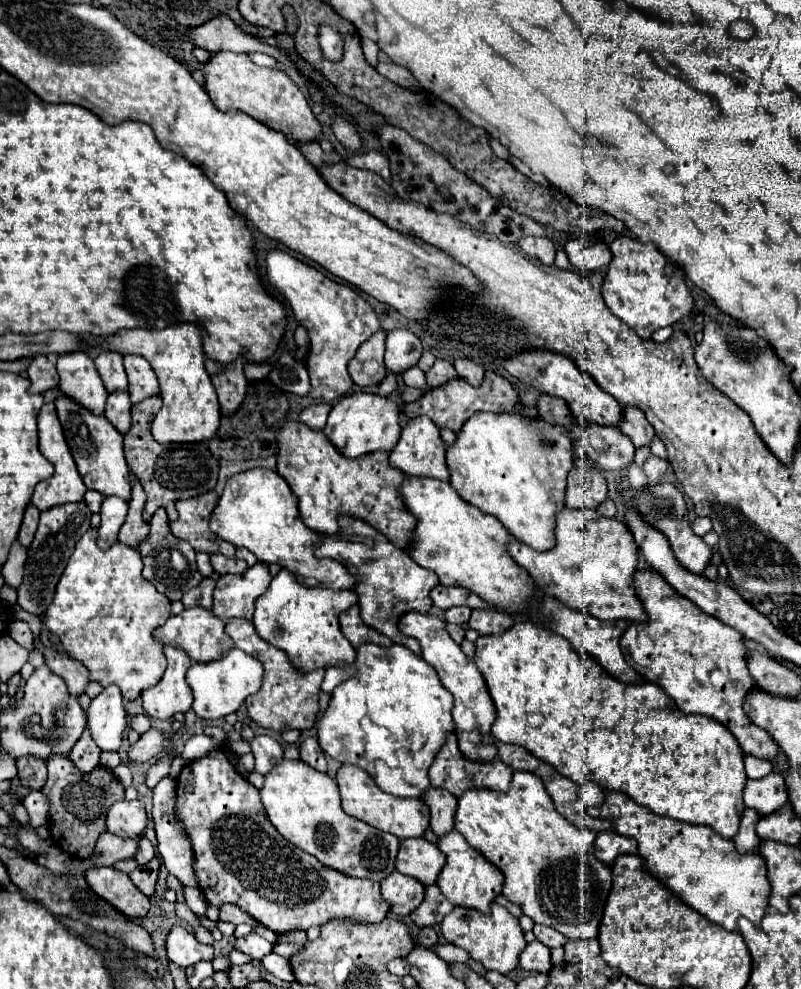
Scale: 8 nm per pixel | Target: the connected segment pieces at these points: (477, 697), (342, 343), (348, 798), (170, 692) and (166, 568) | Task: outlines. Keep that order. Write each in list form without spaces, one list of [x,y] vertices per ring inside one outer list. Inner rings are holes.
[[[408,612],[400,618],[398,624],[400,632],[404,636],[412,636],[420,642],[422,646],[422,658],[434,666],[434,670],[440,676],[440,682],[446,690],[450,690],[450,694],[454,696],[454,724],[456,724],[456,736],[458,736],[458,746],[464,758],[472,760],[472,762],[492,762],[496,758],[496,748],[484,748],[480,744],[482,736],[490,734],[490,728],[496,720],[496,706],[490,698],[490,692],[486,688],[486,682],[480,674],[480,670],[476,668],[476,664],[460,650],[460,646],[450,638],[450,634],[446,632],[446,622],[442,622],[438,616],[434,614],[420,614],[420,612]]]
[[[280,250],[268,252],[266,266],[268,266],[268,280],[284,294],[290,308],[294,310],[298,324],[302,324],[310,336],[306,368],[312,386],[308,398],[332,402],[344,396],[354,386],[348,374],[348,362],[354,358],[358,346],[380,330],[376,312],[352,288],[330,280],[320,270],[292,258],[286,252]]]
[[[342,764],[340,770],[336,772],[336,782],[340,786],[340,796],[342,796],[342,808],[348,816],[362,820],[378,830],[390,832],[394,836],[398,836],[400,840],[406,838],[416,838],[422,836],[424,830],[430,824],[430,816],[428,816],[428,806],[420,800],[420,798],[398,798],[392,794],[382,792],[372,778],[368,776],[368,772],[364,772],[358,766],[352,764]]]
[[[166,646],[164,656],[168,668],[162,680],[142,694],[142,706],[148,716],[162,720],[172,718],[176,712],[184,714],[192,708],[192,688],[186,682],[186,672],[192,666],[190,658],[176,646]]]
[[[158,508],[156,514],[150,520],[150,536],[138,546],[138,552],[142,554],[144,560],[144,578],[148,582],[152,582],[156,586],[158,592],[162,592],[168,600],[180,600],[184,596],[184,592],[192,590],[194,586],[200,584],[202,574],[196,568],[196,552],[192,550],[192,546],[184,540],[178,540],[176,536],[172,536],[170,526],[168,526],[168,516],[164,508]],[[172,554],[180,554],[182,556],[182,564],[178,566],[178,562],[172,560]]]

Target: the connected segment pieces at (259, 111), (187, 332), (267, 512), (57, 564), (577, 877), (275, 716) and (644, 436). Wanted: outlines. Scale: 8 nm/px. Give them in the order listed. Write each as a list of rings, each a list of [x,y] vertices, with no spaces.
[[[216,52],[206,64],[202,64],[202,74],[204,88],[218,110],[240,110],[268,128],[294,138],[296,142],[312,142],[322,132],[322,126],[314,118],[304,92],[282,70],[262,68],[254,64],[248,54]]]
[[[180,324],[166,330],[124,330],[110,338],[84,336],[90,348],[114,350],[120,354],[144,356],[160,382],[160,398],[164,402],[162,410],[152,422],[152,436],[160,444],[188,444],[210,440],[220,426],[220,406],[212,380],[204,368],[204,350],[200,328],[194,324]]]
[[[266,468],[234,474],[212,514],[210,528],[222,540],[248,548],[260,562],[280,564],[290,574],[306,580],[306,586],[320,586],[332,590],[354,590],[356,578],[332,558],[316,558],[314,550],[320,546],[320,534],[310,530],[298,514],[298,498],[292,494],[286,480]]]
[[[86,502],[64,504],[60,508],[50,508],[48,512],[40,514],[40,526],[36,530],[36,538],[34,538],[32,546],[28,548],[24,580],[18,588],[18,604],[26,612],[30,612],[38,618],[44,616],[46,608],[50,606],[50,602],[54,598],[56,584],[58,584],[58,580],[66,568],[66,562],[68,562],[76,542],[90,528],[90,516],[92,516],[92,512],[88,510]]]
[[[514,772],[508,794],[494,790],[468,790],[462,798],[458,798],[456,830],[488,862],[502,870],[506,878],[502,894],[510,902],[518,904],[522,912],[536,924],[550,926],[562,932],[568,940],[598,936],[598,926],[612,886],[612,874],[608,866],[596,860],[592,852],[596,832],[584,826],[574,826],[564,816],[560,816],[538,776],[532,776],[530,772]]]
[[[230,620],[226,624],[226,634],[234,640],[236,648],[248,652],[250,656],[254,656],[256,660],[262,662],[264,666],[264,684],[260,688],[260,692],[256,696],[250,696],[246,700],[246,708],[248,708],[248,716],[262,728],[274,730],[274,732],[286,732],[286,730],[310,730],[316,724],[316,716],[320,712],[318,706],[318,694],[320,694],[320,684],[324,680],[324,670],[316,670],[310,674],[300,674],[294,670],[294,666],[288,662],[288,656],[280,650],[274,648],[272,644],[264,642],[256,630],[254,624],[248,620]]]
[[[626,406],[624,408],[624,420],[622,420],[622,424],[618,428],[622,428],[622,432],[634,442],[636,448],[648,446],[652,442],[652,438],[654,438],[654,428],[646,420],[644,412],[640,412],[640,408]]]

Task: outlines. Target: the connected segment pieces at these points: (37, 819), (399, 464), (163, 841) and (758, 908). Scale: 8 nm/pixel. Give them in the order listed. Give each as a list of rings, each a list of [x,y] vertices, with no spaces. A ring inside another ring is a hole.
[[[30,792],[22,804],[26,806],[28,814],[30,814],[30,824],[32,826],[42,826],[42,822],[48,820],[48,798],[46,796],[38,796],[38,792]]]
[[[428,416],[412,418],[406,428],[402,430],[402,438],[396,444],[396,448],[390,452],[390,464],[392,468],[402,470],[406,476],[428,476],[442,482],[448,482],[448,466],[446,466],[446,446],[442,444],[440,430]]]
[[[164,776],[154,788],[154,808],[152,808],[158,852],[170,874],[174,874],[184,886],[196,888],[196,878],[192,872],[192,846],[188,844],[184,832],[176,828],[176,816],[172,816],[174,800],[176,800],[176,782],[174,778]]]
[[[606,790],[606,802],[600,808],[592,808],[590,814],[606,818],[606,810],[614,820],[616,832],[638,840],[638,854],[644,858],[646,870],[678,894],[684,904],[728,930],[738,930],[740,916],[760,926],[768,908],[770,882],[766,862],[764,858],[760,860],[758,852],[740,854],[734,840],[722,838],[706,824],[688,824],[656,816],[652,810],[638,806],[632,798],[620,796],[620,792]]]

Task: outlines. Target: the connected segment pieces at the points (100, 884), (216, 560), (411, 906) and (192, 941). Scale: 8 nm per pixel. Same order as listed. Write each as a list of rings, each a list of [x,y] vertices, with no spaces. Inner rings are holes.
[[[104,866],[92,868],[84,874],[88,886],[108,904],[118,908],[128,918],[142,918],[150,910],[150,898],[144,896],[128,878],[128,874]]]
[[[212,554],[212,556],[210,556],[210,562],[212,562],[216,574],[242,574],[242,572],[246,572],[246,568],[248,568],[248,564],[246,564],[244,560],[226,558],[226,556],[222,556],[222,554]]]
[[[392,872],[392,876],[382,880],[382,896],[390,904],[392,912],[408,916],[422,904],[424,886],[414,878],[408,878],[400,872]]]
[[[174,926],[166,940],[166,950],[170,962],[178,964],[180,968],[188,968],[200,960],[214,960],[214,948],[200,944],[194,934],[190,934],[182,926]]]

